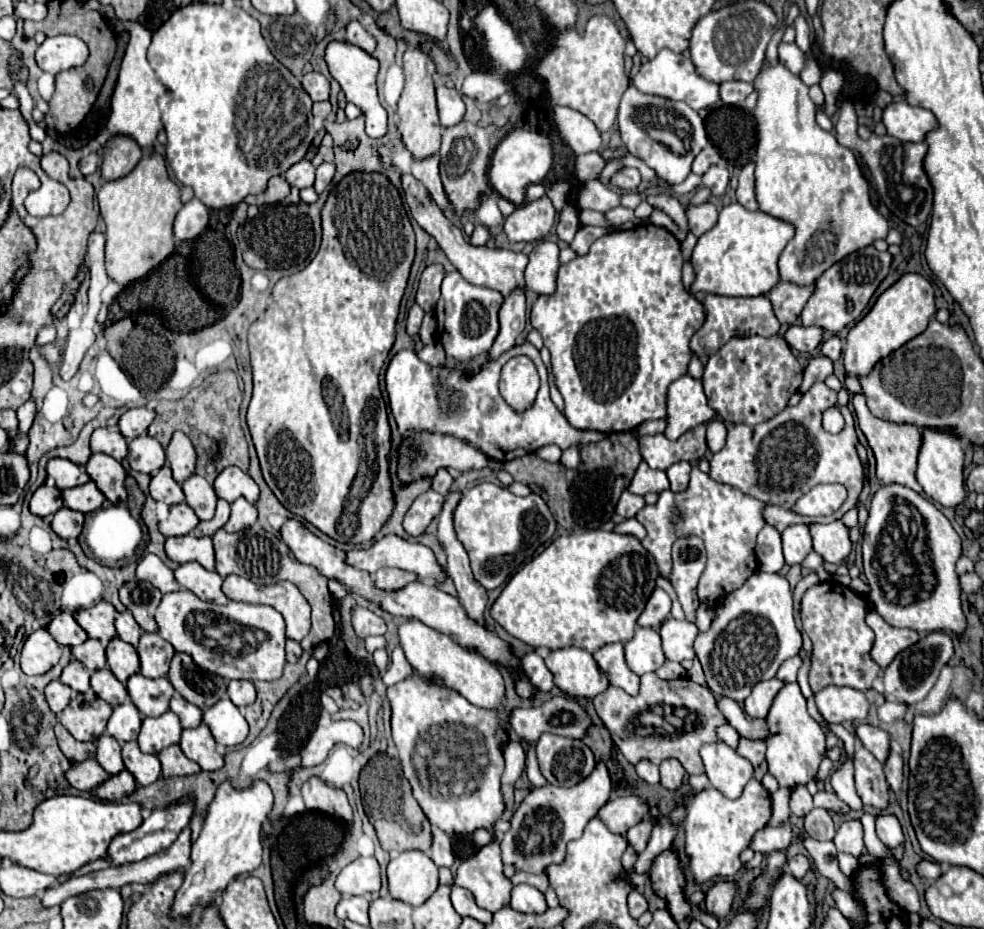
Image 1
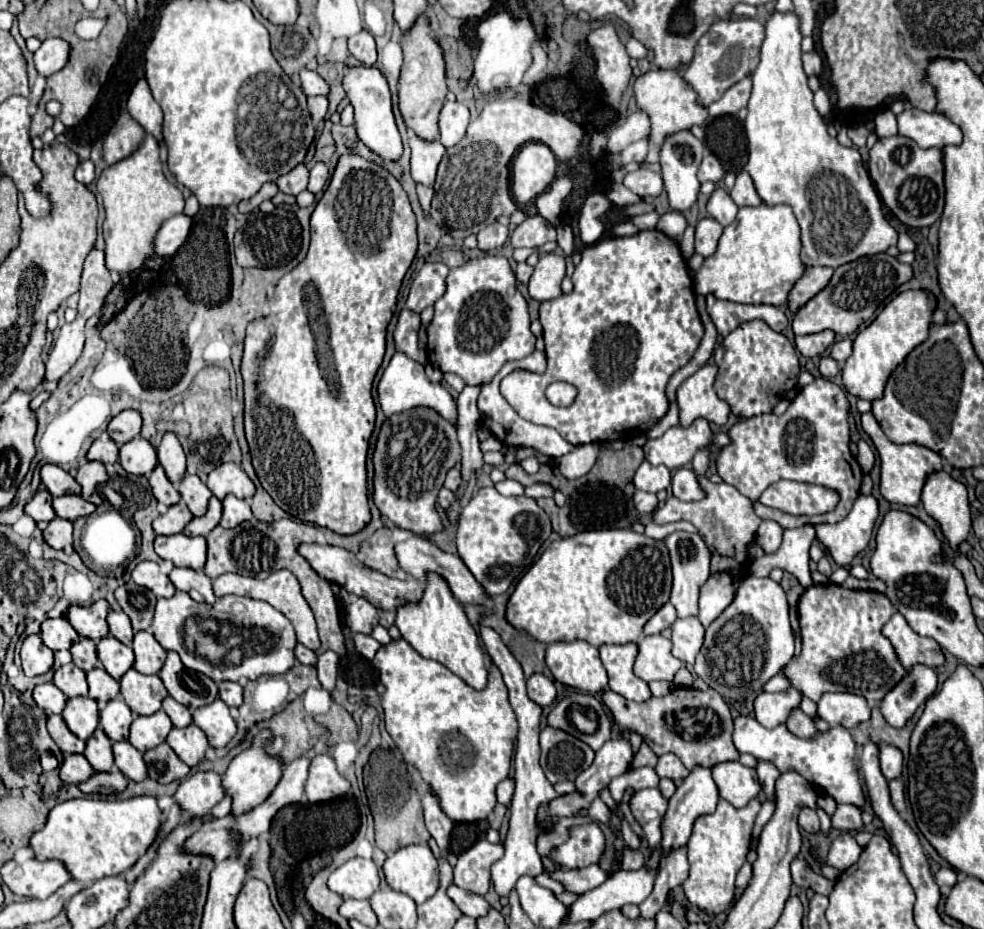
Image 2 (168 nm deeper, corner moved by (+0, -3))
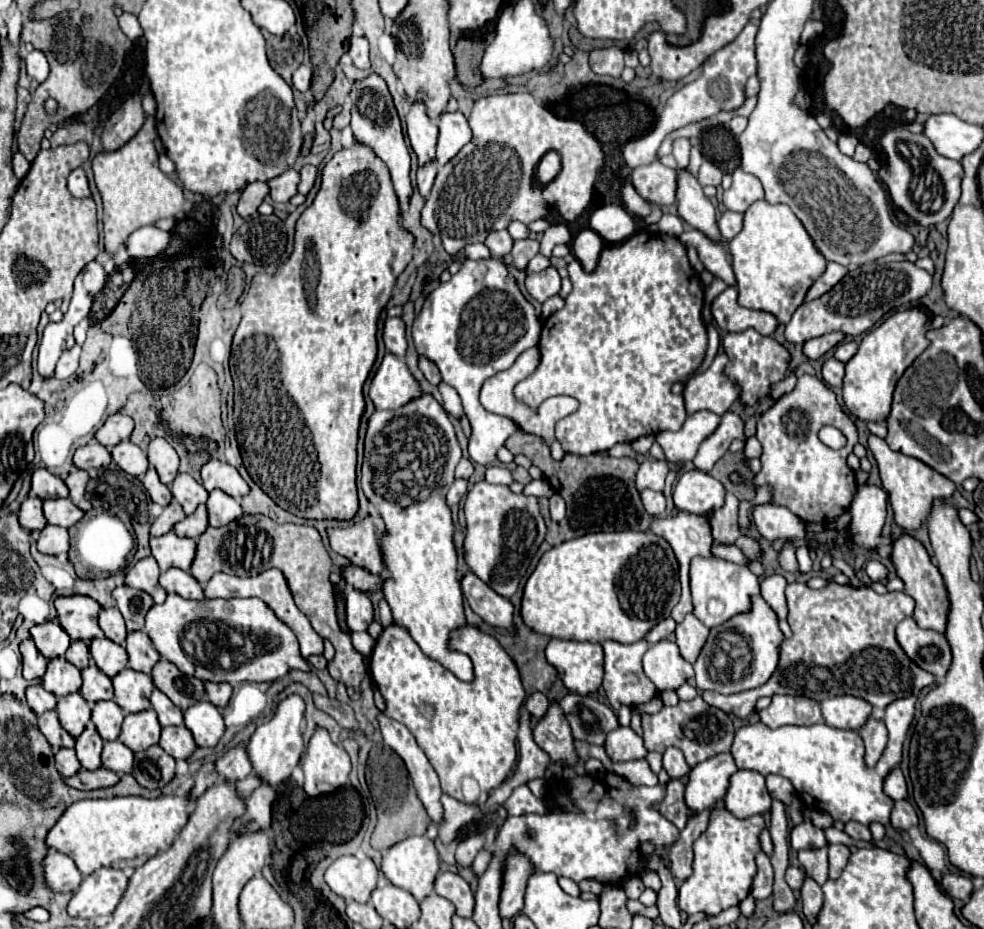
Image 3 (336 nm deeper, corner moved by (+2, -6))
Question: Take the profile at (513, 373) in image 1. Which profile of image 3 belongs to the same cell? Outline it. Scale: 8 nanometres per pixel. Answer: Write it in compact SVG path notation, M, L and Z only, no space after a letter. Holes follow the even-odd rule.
M638 232L632 234L630 238L626 238L624 242L606 246L598 258L596 270L594 272L584 272L580 260L572 260L568 264L568 272L570 272L570 280L572 280L572 292L566 296L566 304L562 310L554 312L550 318L544 320L542 324L542 336L540 336L540 354L542 354L542 362L536 368L534 374L530 374L526 380L518 382L514 386L514 396L516 400L524 402L530 408L538 408L546 398L556 396L556 394L568 394L574 396L580 406L574 414L562 418L556 422L556 440L562 444L562 448L568 454L576 454L576 456L588 456L600 450L610 450L614 444L618 442L632 442L640 436L646 434L658 434L662 430L680 430L682 422L686 420L686 408L682 402L682 396L676 396L670 392L670 386L676 380L688 378L702 362L706 346L708 346L708 338L706 338L706 326L700 320L700 310L702 310L702 300L704 300L704 288L700 290L700 280L698 274L694 272L694 268L690 266L688 258L686 258L686 246L682 246L682 242L678 238L666 236L666 234L650 234L650 232Z

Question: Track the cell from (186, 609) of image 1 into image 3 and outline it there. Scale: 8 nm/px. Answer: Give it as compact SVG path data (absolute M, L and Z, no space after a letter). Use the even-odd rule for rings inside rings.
M168 594L164 604L148 610L144 632L166 660L202 682L272 682L290 670L311 669L300 656L296 634L260 598L186 600Z

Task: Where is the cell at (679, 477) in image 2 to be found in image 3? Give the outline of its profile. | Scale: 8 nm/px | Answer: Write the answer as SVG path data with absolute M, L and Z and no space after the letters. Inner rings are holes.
M690 470L684 472L674 488L674 504L678 510L686 510L692 514L708 514L708 510L716 510L724 504L724 486L706 472Z

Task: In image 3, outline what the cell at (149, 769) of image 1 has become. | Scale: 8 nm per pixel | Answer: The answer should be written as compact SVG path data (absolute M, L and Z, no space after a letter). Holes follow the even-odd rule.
M120 740L104 742L102 766L114 770L116 774L130 774L134 770L134 752Z

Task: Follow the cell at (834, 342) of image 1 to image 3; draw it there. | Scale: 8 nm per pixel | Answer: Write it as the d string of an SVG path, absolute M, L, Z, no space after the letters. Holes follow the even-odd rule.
M842 342L836 346L836 352L834 352L834 358L840 360L840 362L848 362L854 354L856 354L856 348L858 344L856 342Z

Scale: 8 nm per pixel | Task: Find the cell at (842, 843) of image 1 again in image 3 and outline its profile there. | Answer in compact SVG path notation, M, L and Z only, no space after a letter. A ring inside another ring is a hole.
M830 844L830 852L828 852L828 860L830 860L830 878L838 878L842 874L842 870L846 868L850 858L850 848L844 844Z

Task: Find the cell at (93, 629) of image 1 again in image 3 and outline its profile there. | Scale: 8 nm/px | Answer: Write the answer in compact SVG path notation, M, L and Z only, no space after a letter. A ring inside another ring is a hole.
M66 596L56 598L54 606L58 610L58 622L68 632L72 640L90 642L102 638L104 632L98 626L98 614L102 606L88 596Z

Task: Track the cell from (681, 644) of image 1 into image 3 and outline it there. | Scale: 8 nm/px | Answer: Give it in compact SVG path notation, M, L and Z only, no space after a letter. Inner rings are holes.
M686 614L684 622L680 622L676 626L676 644L680 648L680 656L694 664L706 638L708 638L708 628L694 616L694 614Z

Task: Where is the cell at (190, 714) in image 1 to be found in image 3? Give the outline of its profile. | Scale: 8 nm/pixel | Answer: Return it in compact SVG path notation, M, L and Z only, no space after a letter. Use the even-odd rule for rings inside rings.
M158 688L150 696L150 704L158 714L160 726L180 726L184 722L182 710L176 704L172 704L172 700L166 694L162 694Z

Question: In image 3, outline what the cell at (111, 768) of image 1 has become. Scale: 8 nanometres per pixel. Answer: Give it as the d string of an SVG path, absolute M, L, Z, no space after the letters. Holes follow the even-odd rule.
M88 724L86 730L76 738L76 748L74 748L82 768L96 770L96 768L102 766L102 760L100 760L102 746L104 746L104 740L100 738L96 726Z

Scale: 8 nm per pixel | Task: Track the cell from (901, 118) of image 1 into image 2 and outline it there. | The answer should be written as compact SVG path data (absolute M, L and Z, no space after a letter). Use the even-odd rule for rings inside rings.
M906 109L898 115L898 133L914 139L920 147L946 147L960 145L962 131L946 115L926 113L920 109Z

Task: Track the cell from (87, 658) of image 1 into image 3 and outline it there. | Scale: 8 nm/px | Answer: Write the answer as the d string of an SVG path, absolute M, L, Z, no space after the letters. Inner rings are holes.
M78 640L78 642L72 642L70 648L66 650L66 660L70 664L74 664L76 668L84 670L88 664L90 664L90 650L88 650L88 644Z

